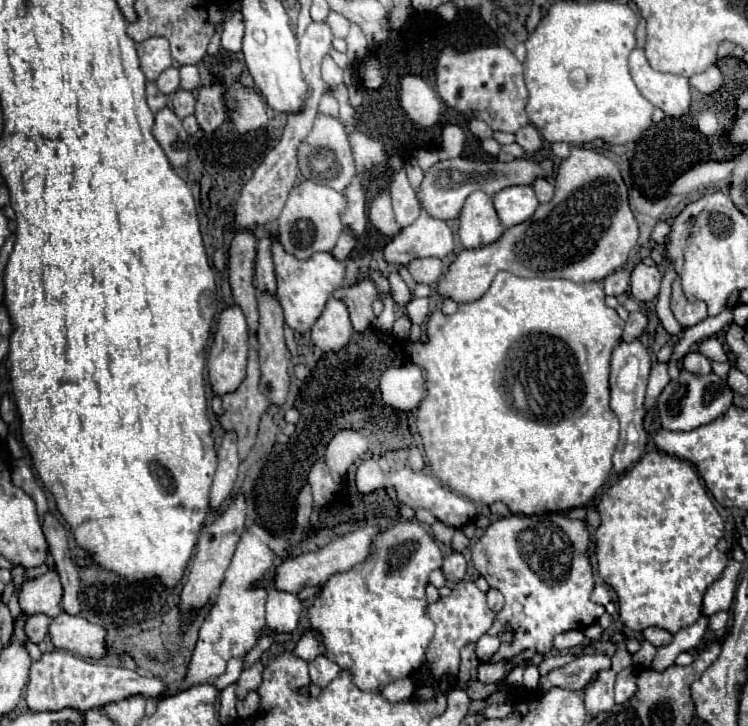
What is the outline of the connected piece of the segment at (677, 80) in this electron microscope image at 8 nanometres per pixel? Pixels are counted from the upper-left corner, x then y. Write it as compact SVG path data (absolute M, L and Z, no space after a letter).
M634 49L630 55L630 73L640 93L668 117L680 117L690 107L690 85L682 75L654 71L644 55L644 49Z

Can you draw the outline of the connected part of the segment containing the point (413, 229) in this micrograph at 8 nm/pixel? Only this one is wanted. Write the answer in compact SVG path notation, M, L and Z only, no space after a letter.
M422 209L420 217L400 231L384 249L388 263L406 265L418 257L446 257L454 249L454 233L442 219L434 219Z

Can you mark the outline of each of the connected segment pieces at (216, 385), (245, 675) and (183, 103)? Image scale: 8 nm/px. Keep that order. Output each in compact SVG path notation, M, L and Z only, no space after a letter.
M234 305L222 311L214 335L214 345L208 355L208 375L214 393L224 395L238 389L238 385L246 377L246 357L248 357L248 325L244 313Z
M258 661L256 665L252 665L250 669L244 669L240 679L238 679L238 689L236 689L236 697L244 699L248 695L248 691L256 691L262 683L262 663Z
M178 89L176 93L172 93L172 103L174 103L174 113L180 119L184 119L184 117L188 117L188 115L194 113L196 99L194 99L194 93L184 91L184 89Z

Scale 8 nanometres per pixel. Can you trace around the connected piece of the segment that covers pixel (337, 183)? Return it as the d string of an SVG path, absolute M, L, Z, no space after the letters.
M322 113L316 115L312 131L300 145L298 165L306 179L328 185L340 193L350 185L350 181L354 179L354 159L352 159L352 151L350 151L350 143L346 139L344 127L338 123L338 119Z

